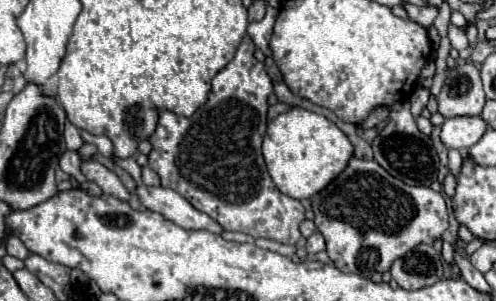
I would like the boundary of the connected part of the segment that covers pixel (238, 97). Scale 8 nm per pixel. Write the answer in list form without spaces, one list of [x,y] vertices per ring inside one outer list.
[[[246,35],[234,55],[234,59],[212,79],[212,89],[210,89],[210,97],[206,101],[206,105],[202,107],[202,111],[196,111],[192,117],[180,117],[180,115],[174,115],[170,111],[160,111],[160,121],[158,121],[158,127],[154,131],[154,135],[150,137],[150,143],[152,143],[152,151],[148,155],[148,167],[154,169],[158,175],[160,175],[160,181],[162,181],[162,187],[168,187],[168,189],[174,189],[176,193],[180,193],[186,201],[190,201],[194,205],[194,209],[210,215],[216,223],[220,223],[220,227],[224,231],[242,231],[242,233],[248,233],[252,235],[254,239],[258,237],[264,237],[264,239],[274,239],[274,241],[280,241],[280,243],[290,243],[294,245],[298,239],[300,239],[300,231],[298,231],[298,225],[304,221],[304,207],[300,201],[292,199],[292,197],[286,197],[284,193],[280,193],[270,175],[268,175],[268,169],[264,165],[264,157],[262,157],[262,141],[264,141],[264,135],[266,135],[266,109],[268,109],[268,95],[272,93],[272,81],[264,69],[264,63],[258,63],[258,59],[254,57],[254,41]]]

